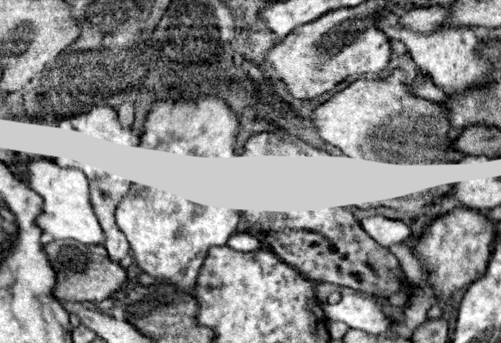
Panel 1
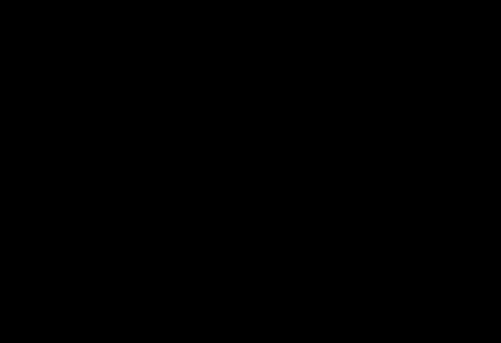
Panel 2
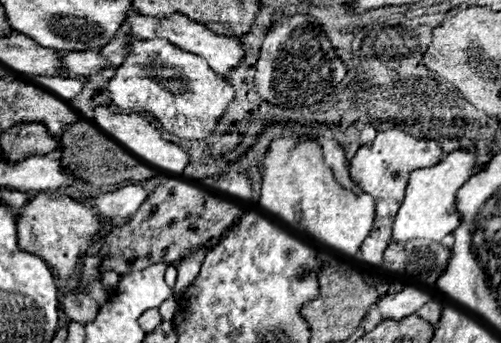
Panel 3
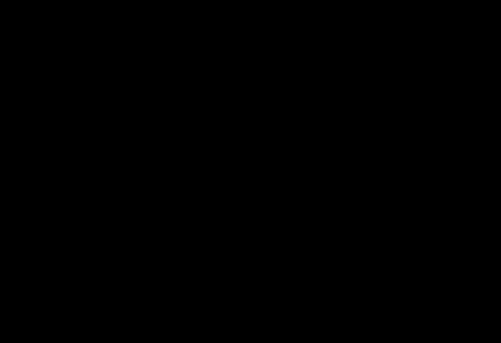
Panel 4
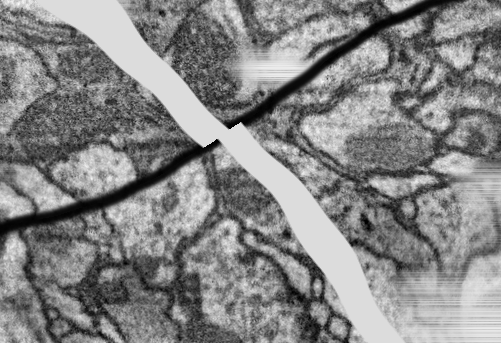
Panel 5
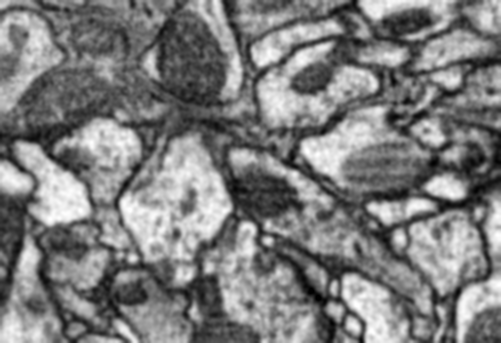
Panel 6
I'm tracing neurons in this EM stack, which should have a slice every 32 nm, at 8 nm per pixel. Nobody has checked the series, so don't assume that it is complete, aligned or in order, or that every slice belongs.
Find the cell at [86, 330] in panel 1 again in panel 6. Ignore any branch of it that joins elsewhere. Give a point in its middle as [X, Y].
[76, 329]

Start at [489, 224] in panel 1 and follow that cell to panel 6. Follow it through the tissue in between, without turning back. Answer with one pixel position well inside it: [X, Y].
[448, 250]

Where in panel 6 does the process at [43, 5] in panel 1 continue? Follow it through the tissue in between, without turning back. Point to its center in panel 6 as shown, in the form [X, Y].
[14, 49]

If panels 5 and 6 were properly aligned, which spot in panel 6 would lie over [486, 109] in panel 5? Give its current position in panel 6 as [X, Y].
[483, 124]

